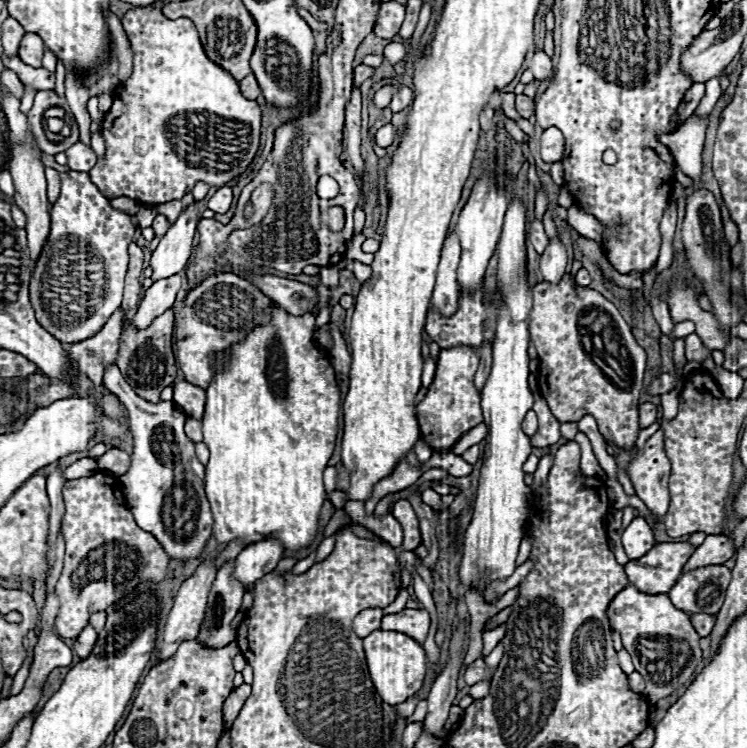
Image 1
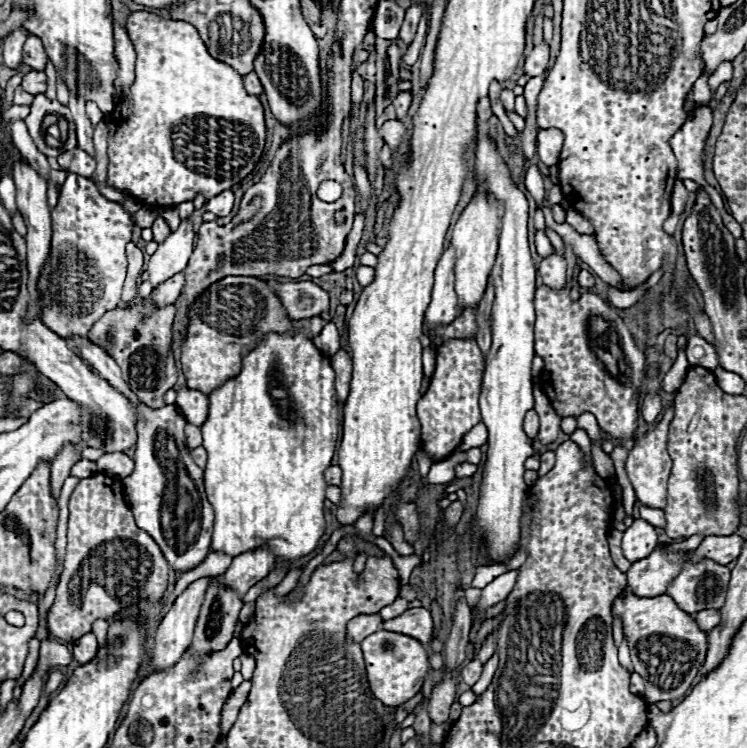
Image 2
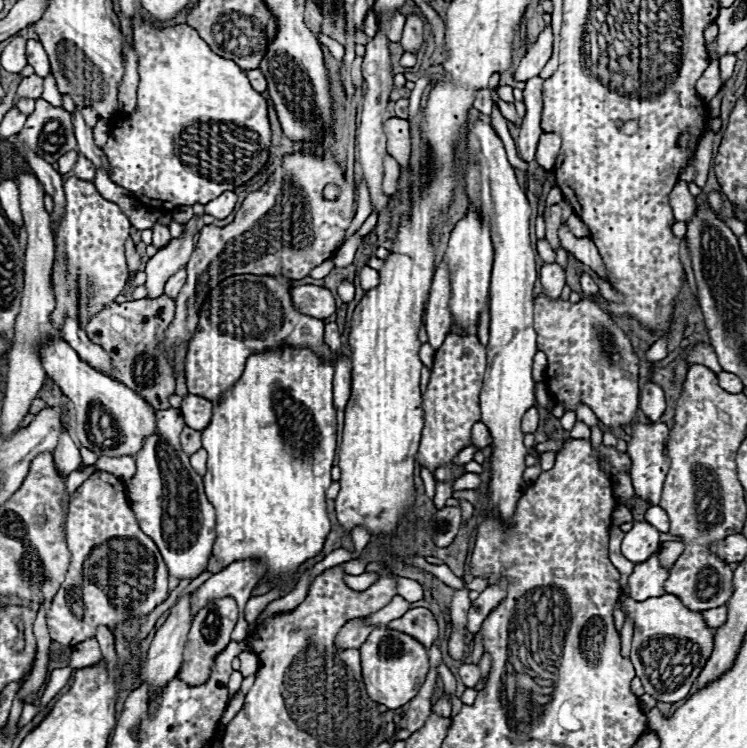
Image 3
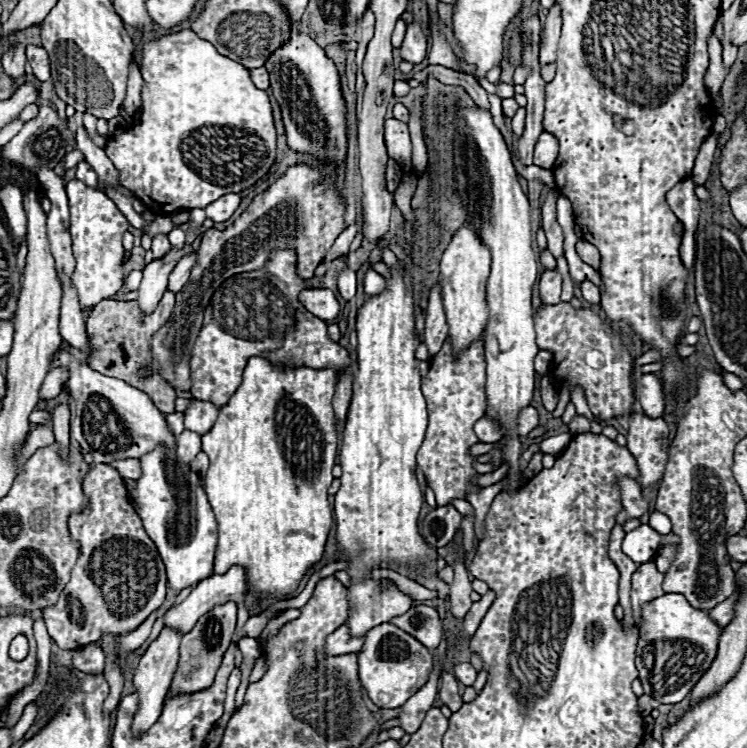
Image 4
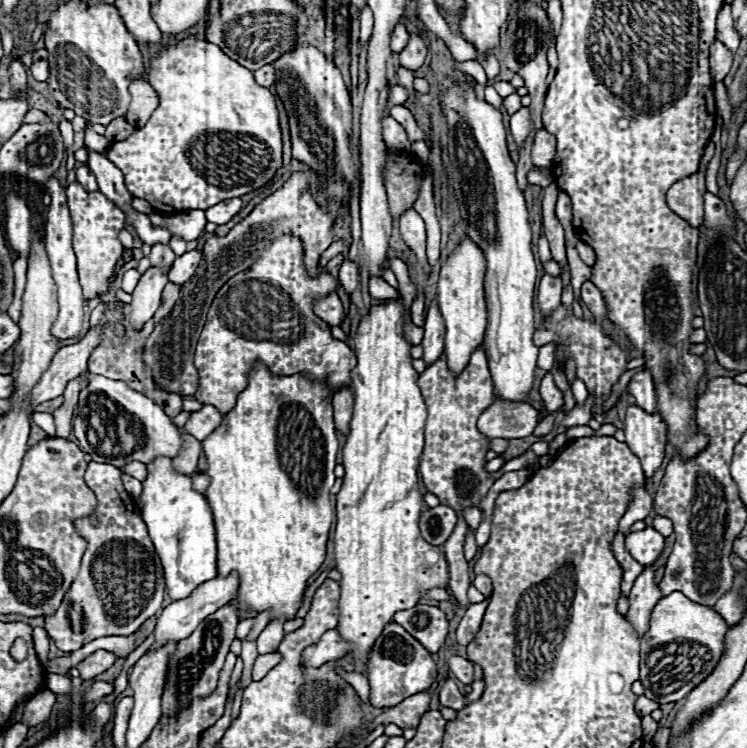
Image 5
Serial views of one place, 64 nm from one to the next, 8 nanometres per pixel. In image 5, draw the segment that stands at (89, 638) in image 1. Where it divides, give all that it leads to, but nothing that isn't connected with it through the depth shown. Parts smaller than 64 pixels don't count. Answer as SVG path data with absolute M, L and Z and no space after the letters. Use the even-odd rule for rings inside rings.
M98 650L94 654L90 654L86 660L82 660L76 670L80 672L80 678L82 680L94 680L98 674L106 672L120 656L114 654L114 652L108 652L108 650Z

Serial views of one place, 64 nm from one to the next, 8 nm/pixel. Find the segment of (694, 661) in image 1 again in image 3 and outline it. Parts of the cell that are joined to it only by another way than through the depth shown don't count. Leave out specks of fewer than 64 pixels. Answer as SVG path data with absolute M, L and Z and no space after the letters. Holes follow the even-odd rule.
M664 594L664 596L658 596L658 598L648 598L648 600L644 600L644 602L634 602L632 598L628 598L628 600L626 600L626 608L622 608L622 610L626 610L628 616L630 616L630 618L634 620L634 624L636 624L636 626L634 626L634 640L632 640L632 654L630 654L630 658L632 658L633 665L636 666L636 674L640 676L642 684L646 686L646 692L652 694L658 702L670 702L670 704L686 698L688 692L690 692L690 688L692 688L692 684L696 682L698 674L702 672L706 660L708 660L710 654L712 654L712 648L714 648L714 632L716 632L716 630L706 624L706 620L704 620L704 616L702 616L700 612L694 612L694 610L686 608L686 606L682 604L682 600L680 600L678 596L674 596L674 594ZM664 636L692 640L694 644L700 646L700 654L702 654L700 664L698 664L698 666L694 668L694 672L686 678L686 684L682 684L680 688L676 688L674 692L668 692L668 694L666 694L666 692L658 692L658 690L648 682L646 668L644 668L644 664L642 664L642 660L640 660L640 650L642 650L642 646L644 646L648 640L652 640L652 638L664 638Z

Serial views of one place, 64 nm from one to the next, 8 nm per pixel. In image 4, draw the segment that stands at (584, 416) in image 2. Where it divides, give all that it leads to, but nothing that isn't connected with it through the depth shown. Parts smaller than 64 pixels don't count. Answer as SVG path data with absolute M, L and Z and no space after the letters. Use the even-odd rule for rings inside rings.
M576 386L576 388L572 390L572 402L574 402L574 406L576 406L578 414L584 414L588 420L594 420L592 412L588 410L588 404L586 404L586 396L584 396L584 390L582 390L580 386Z

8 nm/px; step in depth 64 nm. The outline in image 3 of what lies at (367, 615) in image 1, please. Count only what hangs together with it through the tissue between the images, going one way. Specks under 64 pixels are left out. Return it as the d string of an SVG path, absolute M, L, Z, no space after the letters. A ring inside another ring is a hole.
M350 620L348 624L342 626L342 630L336 634L334 638L334 646L338 650L346 650L346 648L360 648L368 634L374 630L376 626L366 626L360 620Z

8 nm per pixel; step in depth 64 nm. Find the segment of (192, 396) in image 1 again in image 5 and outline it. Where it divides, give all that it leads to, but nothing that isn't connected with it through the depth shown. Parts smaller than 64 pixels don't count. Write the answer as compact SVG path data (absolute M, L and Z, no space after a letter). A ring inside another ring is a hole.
M206 404L202 410L192 412L190 420L188 420L186 426L184 426L184 432L192 434L196 440L204 440L204 438L208 438L220 424L222 424L222 414L220 414L214 406Z

